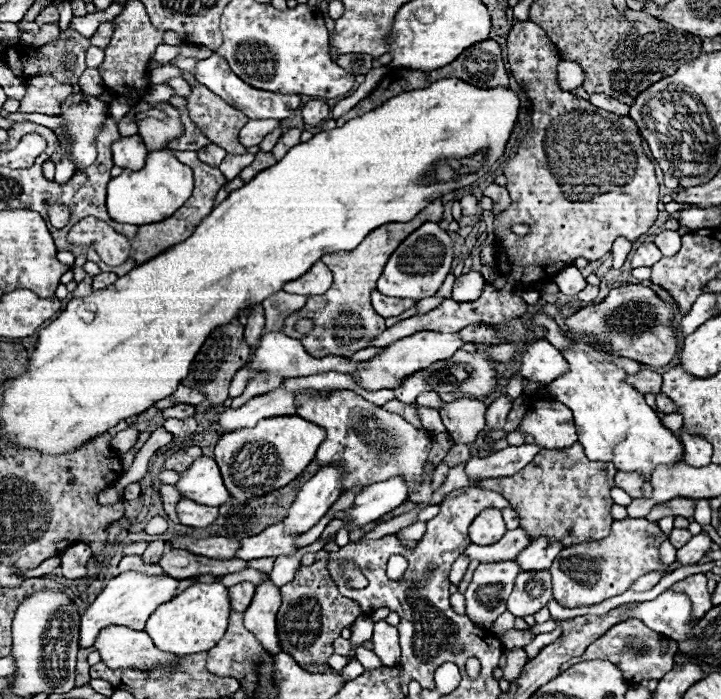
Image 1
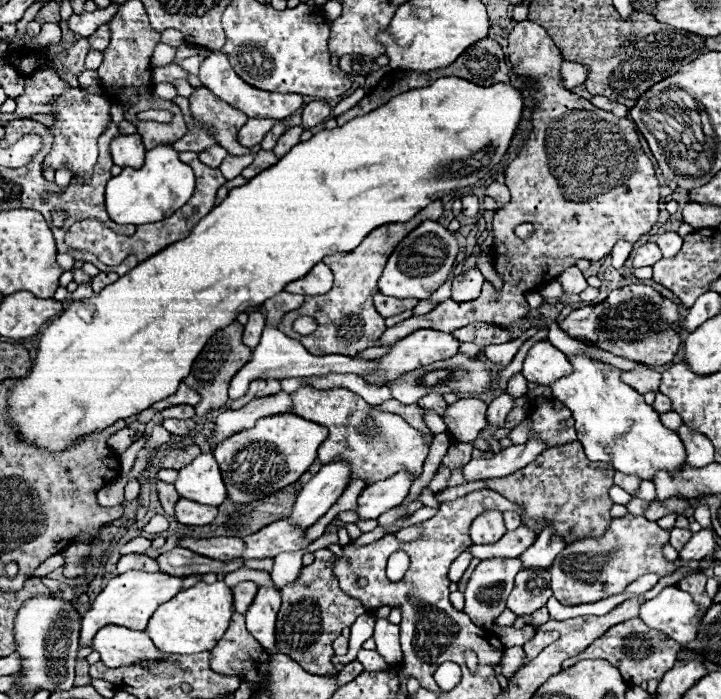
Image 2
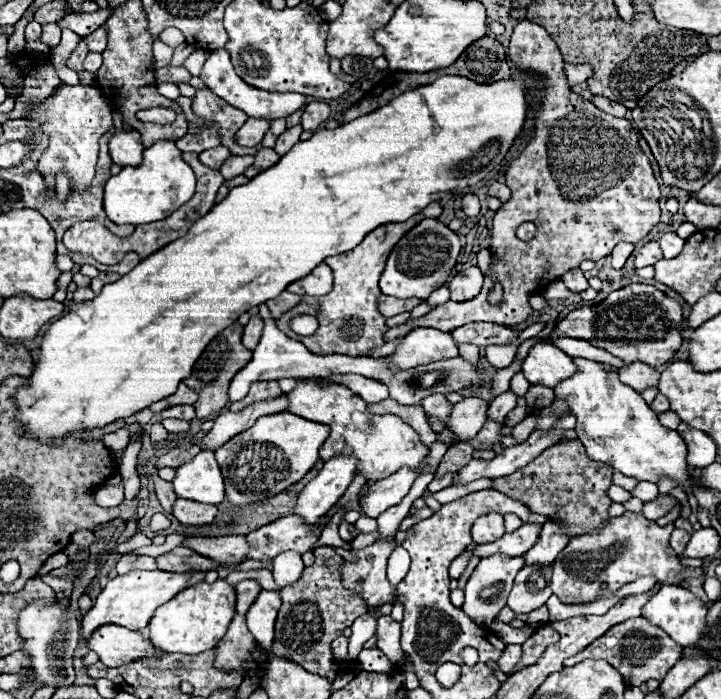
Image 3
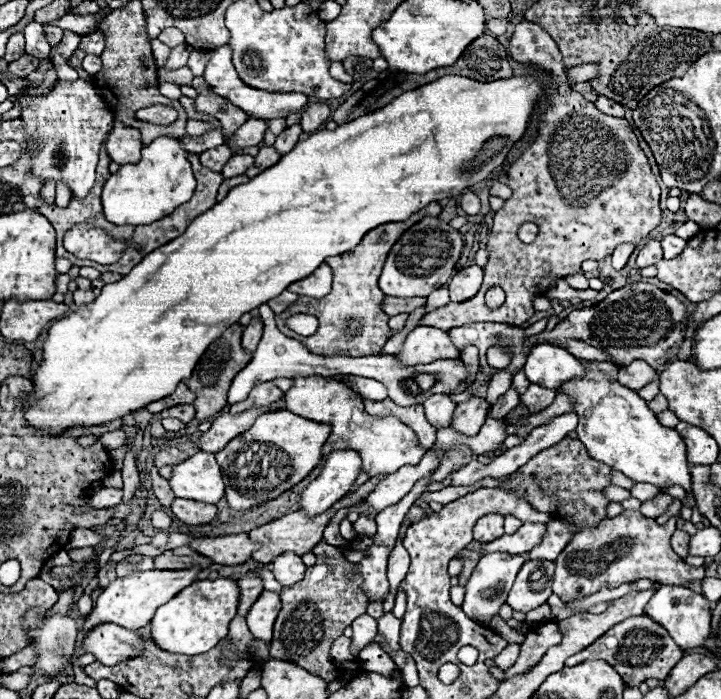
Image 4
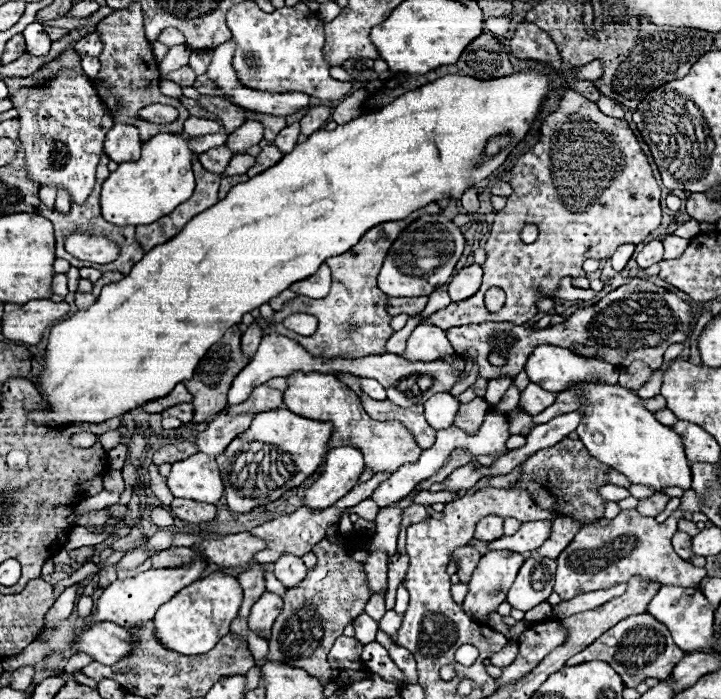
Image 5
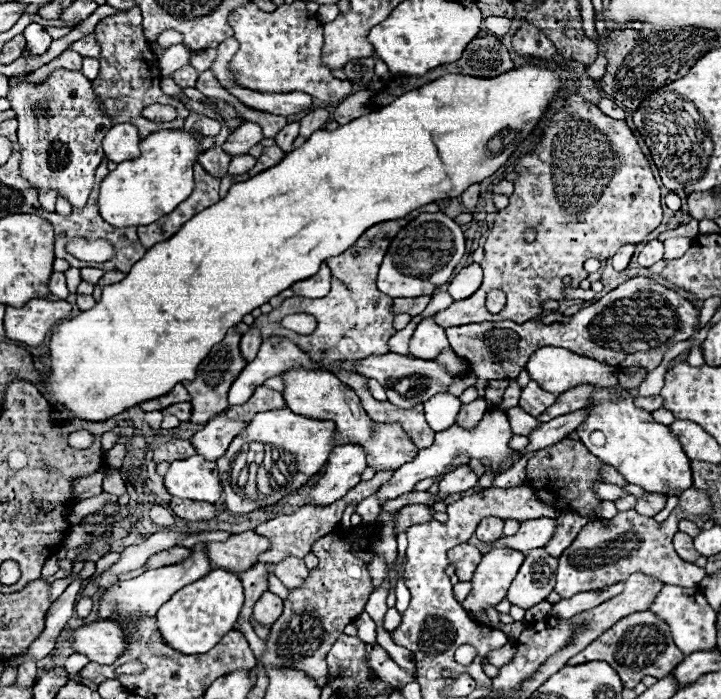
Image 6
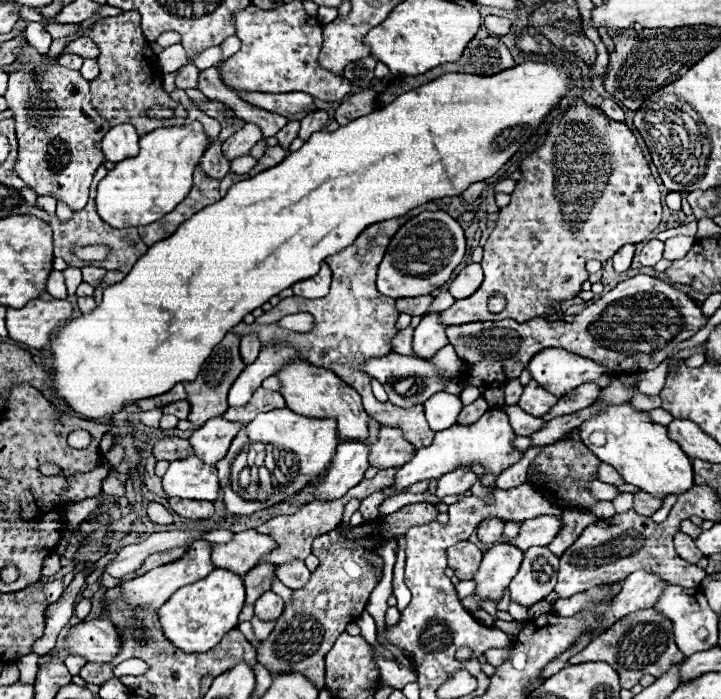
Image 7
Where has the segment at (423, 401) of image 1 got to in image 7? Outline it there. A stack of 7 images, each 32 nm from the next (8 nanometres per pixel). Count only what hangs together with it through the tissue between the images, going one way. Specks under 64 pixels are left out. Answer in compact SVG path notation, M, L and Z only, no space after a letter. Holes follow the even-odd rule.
M438 392L432 398L428 398L424 402L424 412L426 412L426 420L428 420L430 428L434 432L440 432L440 430L454 426L462 406L464 404L460 402L458 396L446 394L446 392Z

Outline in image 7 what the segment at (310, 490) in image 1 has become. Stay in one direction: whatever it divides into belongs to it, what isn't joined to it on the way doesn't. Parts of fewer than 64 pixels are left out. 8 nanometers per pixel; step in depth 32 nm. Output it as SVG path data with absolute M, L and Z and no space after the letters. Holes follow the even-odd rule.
M370 418L366 440L350 440L338 444L336 456L332 458L326 476L316 488L316 498L324 498L324 500L342 498L350 488L358 486L358 482L364 480L364 472L370 466L368 450L370 444L376 442L378 432L380 432L380 422Z

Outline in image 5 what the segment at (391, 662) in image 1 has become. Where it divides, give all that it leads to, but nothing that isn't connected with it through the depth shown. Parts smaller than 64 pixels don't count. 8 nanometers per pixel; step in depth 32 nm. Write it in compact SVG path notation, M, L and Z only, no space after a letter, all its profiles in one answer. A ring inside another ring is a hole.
M388 610L386 614L384 614L384 618L380 620L380 628L394 640L396 638L396 634L394 632L398 632L398 628L400 628L400 622L402 622L402 618L394 612L394 610Z

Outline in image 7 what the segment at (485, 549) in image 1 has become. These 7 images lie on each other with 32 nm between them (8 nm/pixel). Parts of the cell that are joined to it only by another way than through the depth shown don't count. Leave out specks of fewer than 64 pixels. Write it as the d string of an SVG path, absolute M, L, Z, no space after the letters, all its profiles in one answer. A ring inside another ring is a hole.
M538 516L530 518L530 522L522 522L518 538L508 538L520 550L528 550L532 546L548 546L554 540L554 534L562 528L562 516Z

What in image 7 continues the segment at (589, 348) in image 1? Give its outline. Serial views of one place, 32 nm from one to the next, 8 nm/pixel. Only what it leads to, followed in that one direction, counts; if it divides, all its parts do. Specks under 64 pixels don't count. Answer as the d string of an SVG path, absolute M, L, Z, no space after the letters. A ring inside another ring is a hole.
M628 402L606 408L600 416L578 426L582 442L606 464L614 466L626 484L632 484L656 498L668 494L684 494L694 486L694 472L690 458L682 452L678 442L670 440L666 426L654 424L646 412L636 412Z

